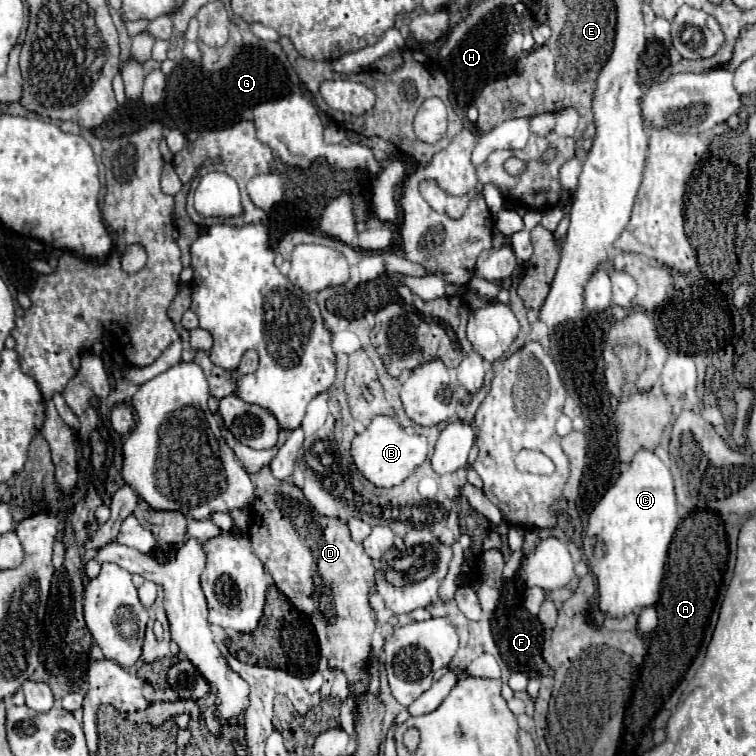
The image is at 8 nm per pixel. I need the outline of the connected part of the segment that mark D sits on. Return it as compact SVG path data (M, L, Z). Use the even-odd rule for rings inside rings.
M268 467L252 475L252 483L256 501L248 537L254 553L272 575L280 593L310 617L322 657L328 659L332 669L346 675L350 697L358 701L368 693L370 685L372 637L376 631L370 591L376 585L376 567L362 545L352 541L348 525L336 517L318 515L298 487L274 479Z

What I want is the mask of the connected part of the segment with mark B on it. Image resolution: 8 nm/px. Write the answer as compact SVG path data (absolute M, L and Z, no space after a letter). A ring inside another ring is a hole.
M378 415L370 425L352 439L350 447L356 469L376 487L400 485L418 465L426 461L428 443L422 435L408 435L392 417Z

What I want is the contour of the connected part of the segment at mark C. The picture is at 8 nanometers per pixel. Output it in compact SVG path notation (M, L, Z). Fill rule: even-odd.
M646 449L638 451L632 463L628 465L628 469L620 473L614 487L606 491L606 495L590 513L590 521L584 535L584 555L586 555L588 567L596 575L598 609L606 619L622 619L626 615L640 613L644 607L652 607L660 599L668 547L676 529L690 514L684 505L680 505L676 497L676 483L672 481L670 449L668 456L668 459L662 459L661 455L654 455L652 451L646 451Z

